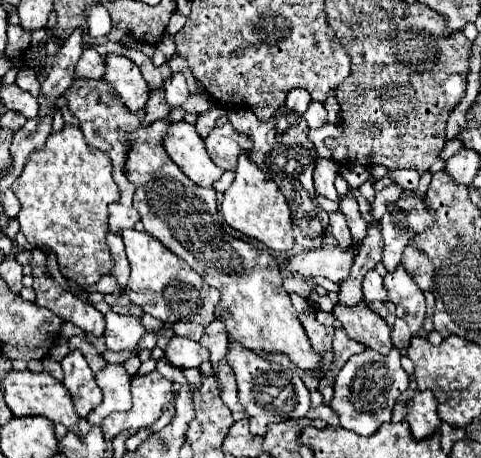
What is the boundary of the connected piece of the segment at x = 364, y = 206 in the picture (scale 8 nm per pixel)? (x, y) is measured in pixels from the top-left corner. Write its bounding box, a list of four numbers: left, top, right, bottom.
[349,187,377,225]

